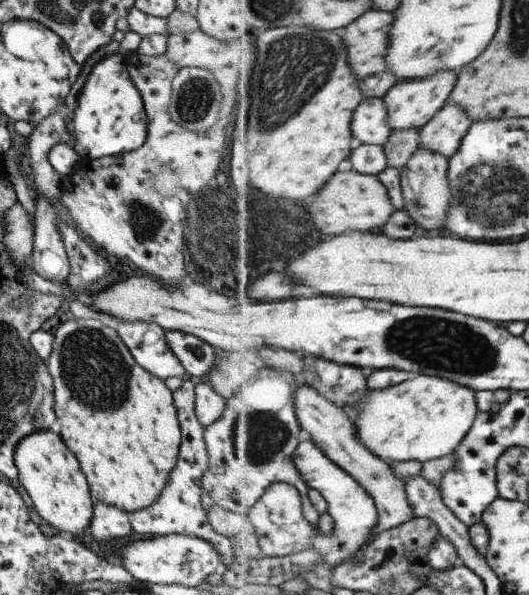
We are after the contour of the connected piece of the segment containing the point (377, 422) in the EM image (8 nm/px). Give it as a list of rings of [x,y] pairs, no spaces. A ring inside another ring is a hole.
[[[418,376],[390,388],[368,390],[366,398],[358,404],[357,414],[349,414],[357,426],[357,434],[362,444],[374,455],[380,456],[388,463],[418,460],[424,464],[430,463],[430,460],[453,455],[471,432],[479,409],[475,390],[454,384],[444,378]]]

